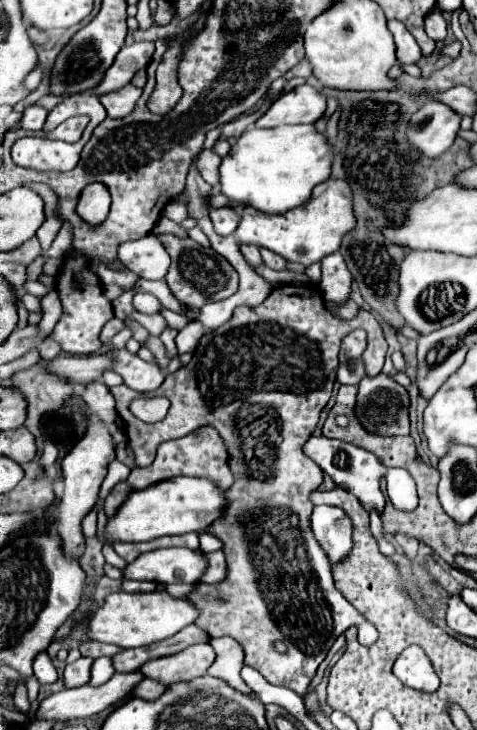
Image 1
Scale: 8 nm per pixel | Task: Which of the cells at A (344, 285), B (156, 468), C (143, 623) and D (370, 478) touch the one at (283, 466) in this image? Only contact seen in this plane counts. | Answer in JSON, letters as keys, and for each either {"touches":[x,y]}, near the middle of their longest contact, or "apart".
{"A":{"touches":[319,293]},"B":{"touches":[189,433]},"C":{"touches":[195,606]},"D":{"touches":[309,457]}}

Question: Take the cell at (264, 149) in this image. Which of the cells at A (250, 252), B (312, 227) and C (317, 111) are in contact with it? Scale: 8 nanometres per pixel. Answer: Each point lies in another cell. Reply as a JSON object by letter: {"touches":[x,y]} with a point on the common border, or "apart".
{"A":"apart","B":{"touches":[288,210]},"C":{"touches":[283,124]}}

